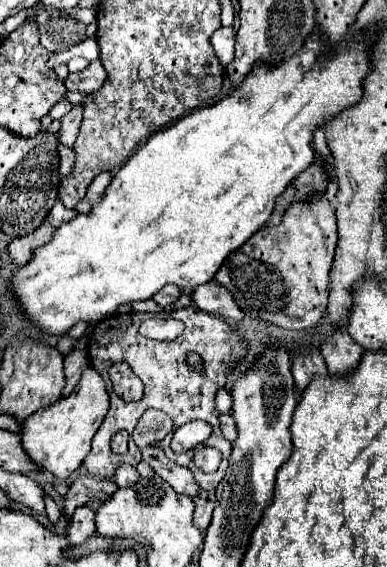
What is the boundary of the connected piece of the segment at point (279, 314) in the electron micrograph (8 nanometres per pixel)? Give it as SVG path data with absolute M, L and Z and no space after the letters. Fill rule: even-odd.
M319 196L309 204L291 204L285 210L279 226L265 226L259 232L255 232L239 250L231 252L225 258L223 266L219 268L213 280L225 286L231 292L237 306L251 318L269 322L285 330L311 330L325 316L327 282L335 246L337 246L335 210L325 196Z

